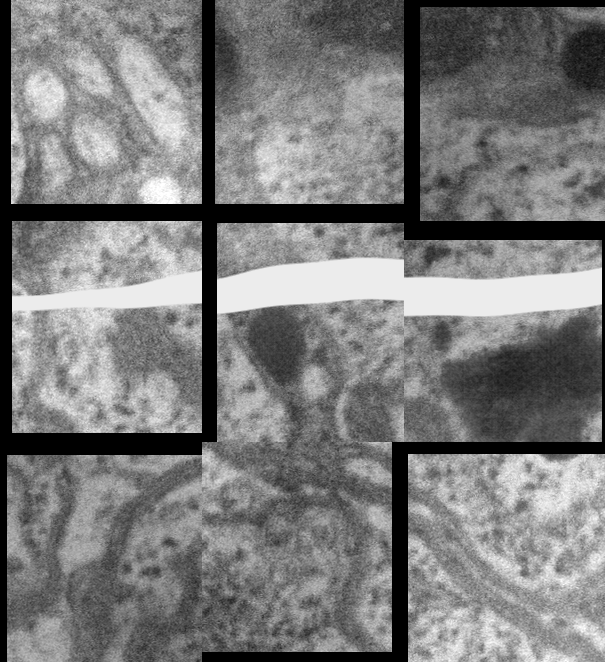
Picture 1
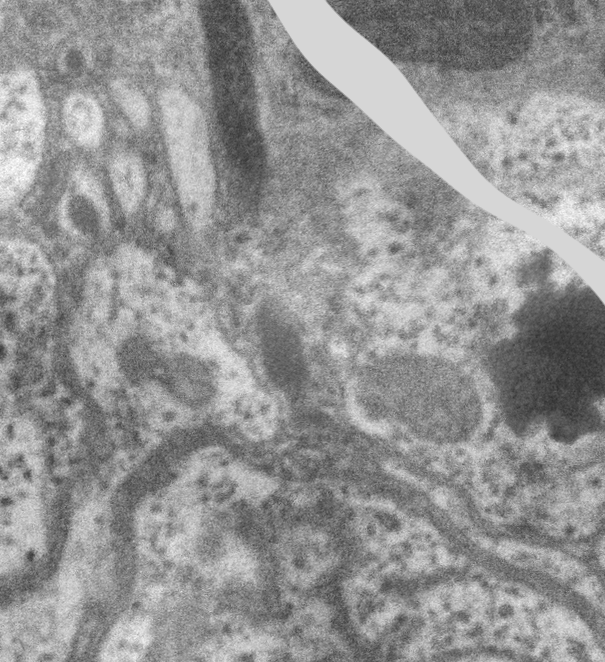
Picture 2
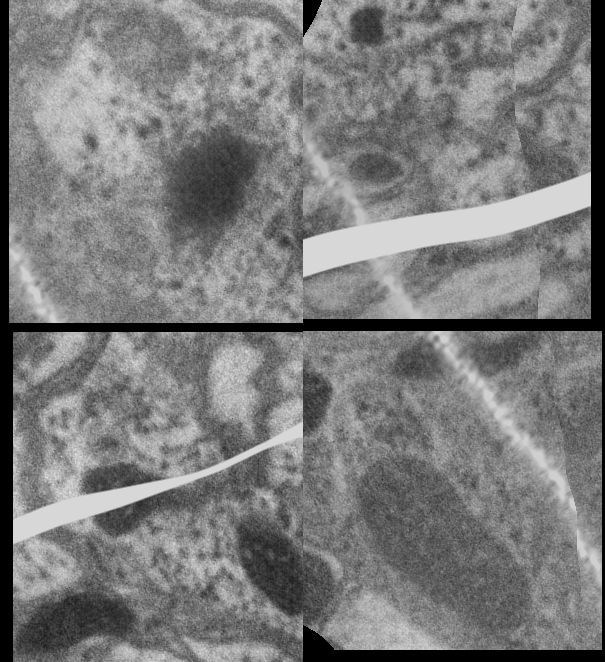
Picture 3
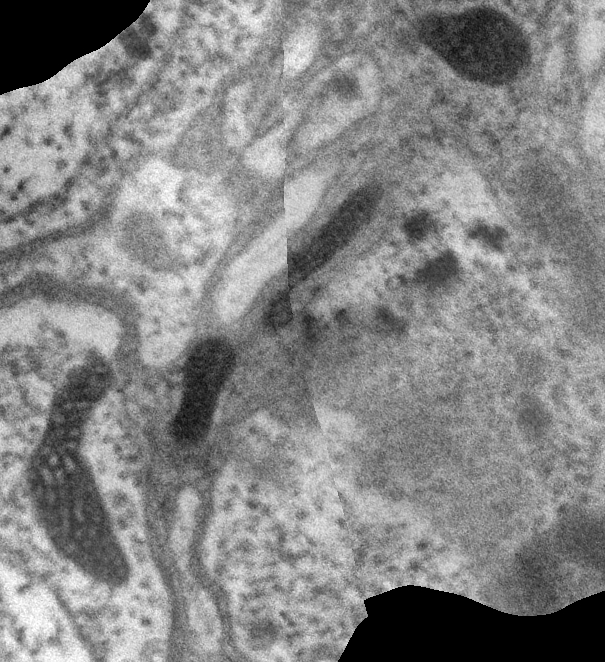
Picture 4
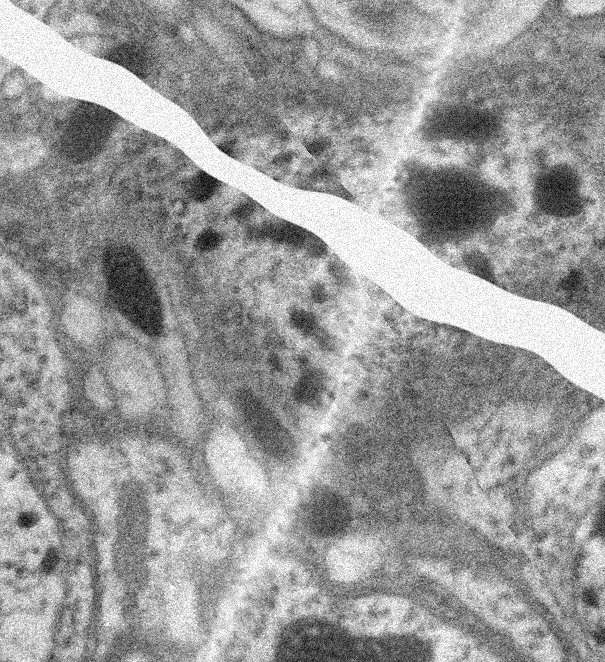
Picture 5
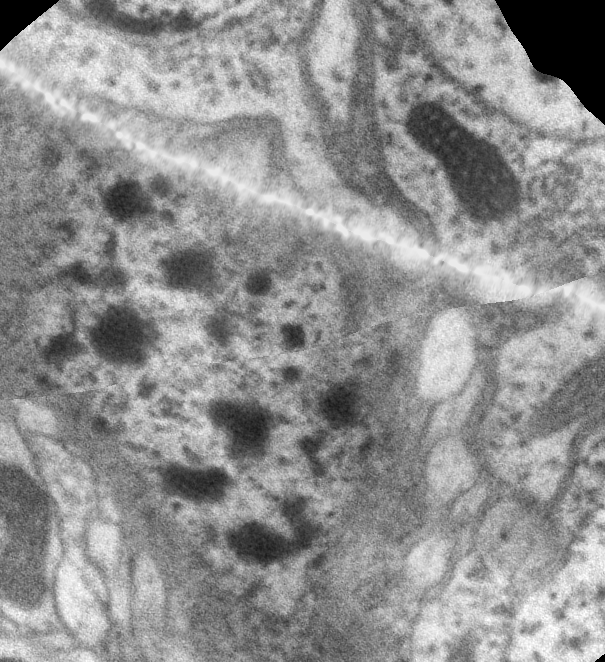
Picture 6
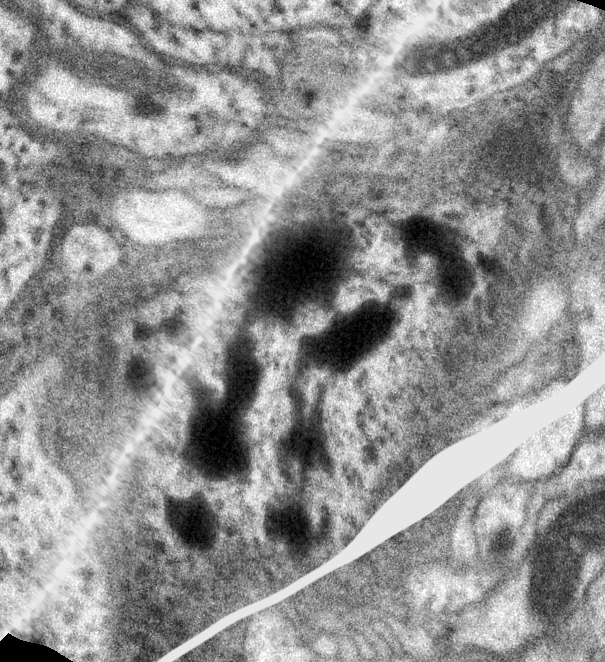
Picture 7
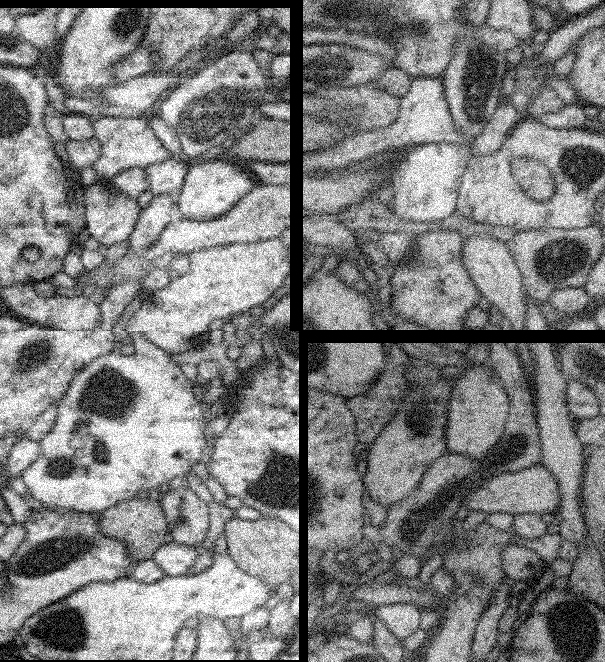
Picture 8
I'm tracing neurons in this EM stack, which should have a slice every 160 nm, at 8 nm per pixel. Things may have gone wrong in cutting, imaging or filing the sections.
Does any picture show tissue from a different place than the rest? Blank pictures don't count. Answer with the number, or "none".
8

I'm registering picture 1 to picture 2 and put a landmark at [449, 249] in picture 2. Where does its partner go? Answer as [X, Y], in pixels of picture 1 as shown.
[415, 254]

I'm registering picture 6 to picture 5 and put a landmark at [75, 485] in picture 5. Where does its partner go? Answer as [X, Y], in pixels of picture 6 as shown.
[546, 492]

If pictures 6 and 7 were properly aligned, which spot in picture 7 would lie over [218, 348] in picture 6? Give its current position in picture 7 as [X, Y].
[280, 382]

